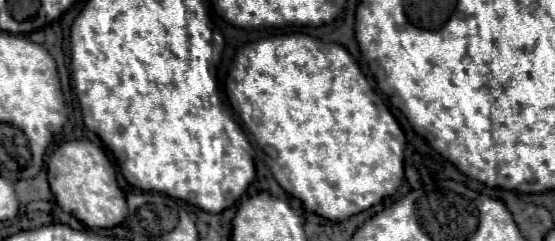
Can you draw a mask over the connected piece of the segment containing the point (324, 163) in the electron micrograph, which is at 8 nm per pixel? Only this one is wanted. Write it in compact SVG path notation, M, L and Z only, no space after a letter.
M299 33L299 35L275 35L269 37L269 39L261 39L261 41L255 41L255 43L249 43L245 45L237 54L235 59L235 65L227 77L227 85L225 85L225 91L227 91L227 97L229 97L229 103L233 107L233 111L241 117L241 121L245 123L247 131L253 135L253 139L259 143L259 147L271 147L273 151L265 151L269 157L267 157L267 165L269 171L273 173L273 177L277 179L277 183L293 197L297 197L307 211L311 213L317 213L325 219L331 219L331 221L339 221L339 219L347 219L351 215L357 215L361 213L363 209L369 209L371 205L379 203L379 201L392 196L401 181L404 179L404 148L405 148L405 135L401 131L401 127L395 123L395 119L389 117L389 123L387 119L383 119L379 115L379 109L377 109L377 95L375 91L371 89L371 85L367 83L367 79L363 77L357 61L351 57L351 53L343 47L343 45L337 45L337 43L323 43L319 39L313 39L305 33Z

